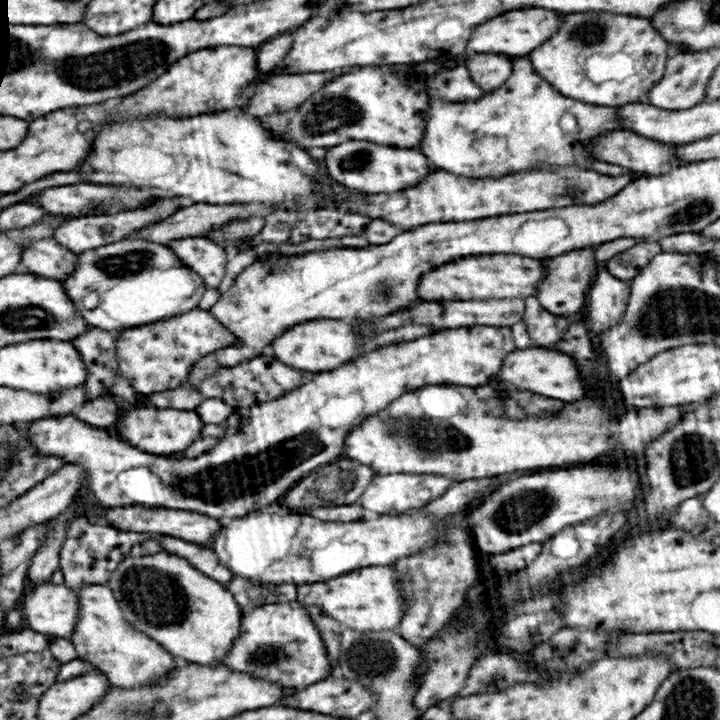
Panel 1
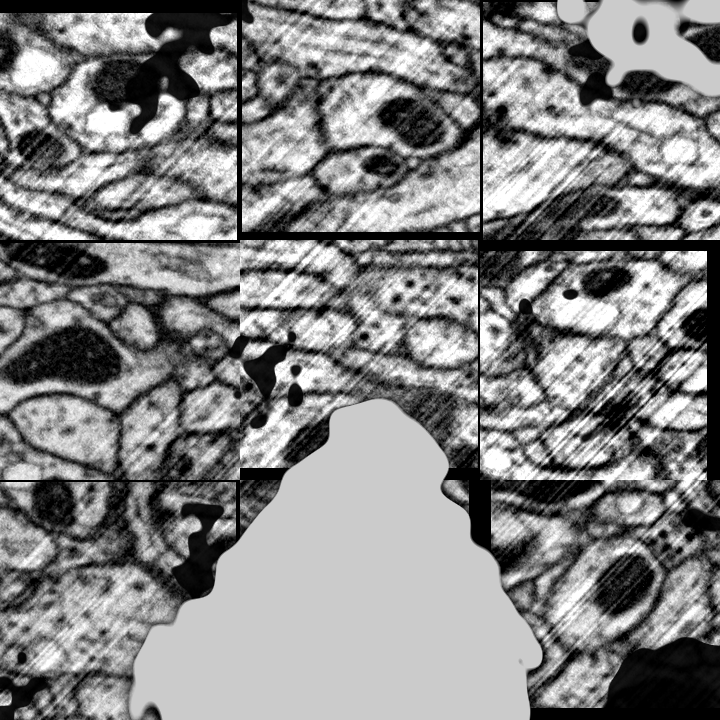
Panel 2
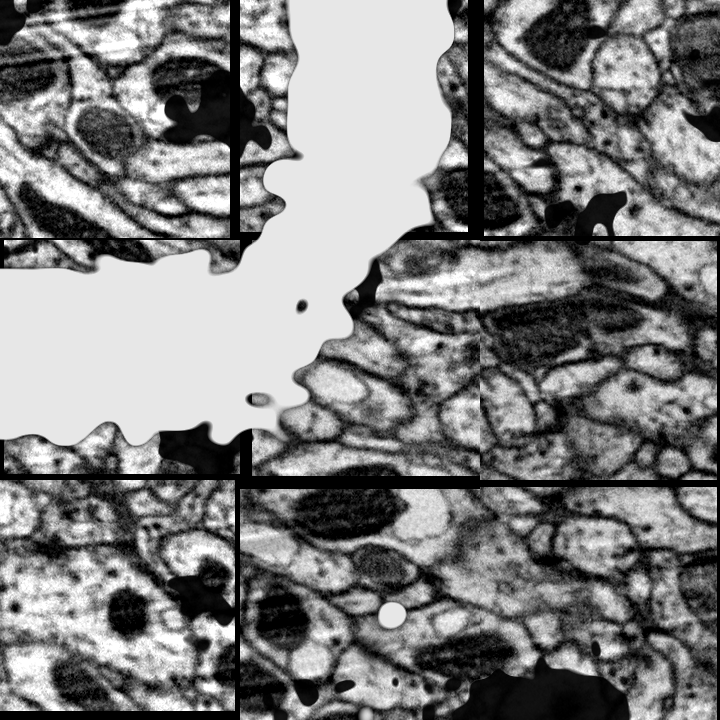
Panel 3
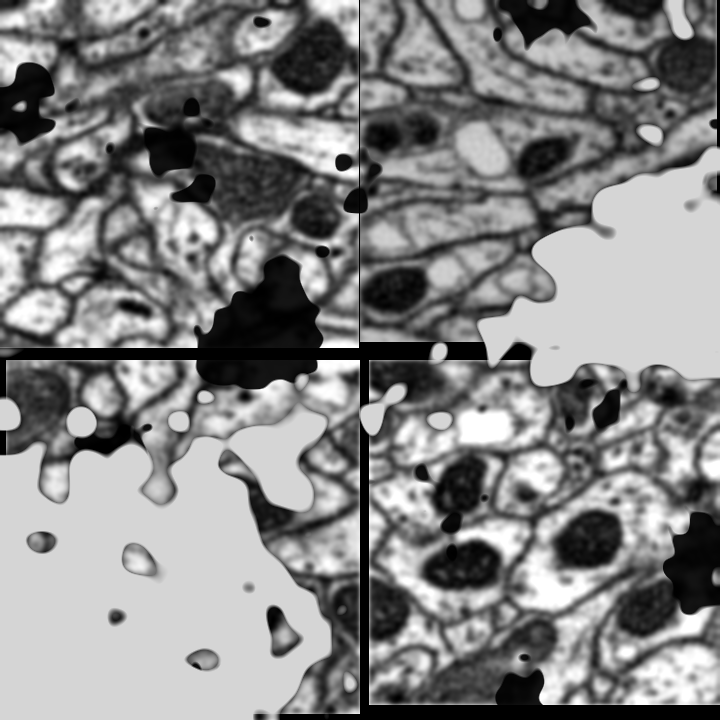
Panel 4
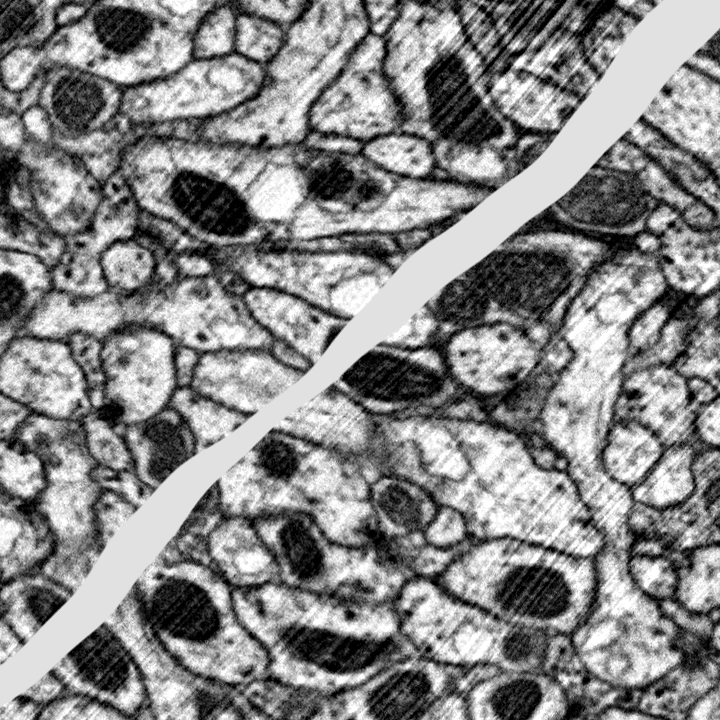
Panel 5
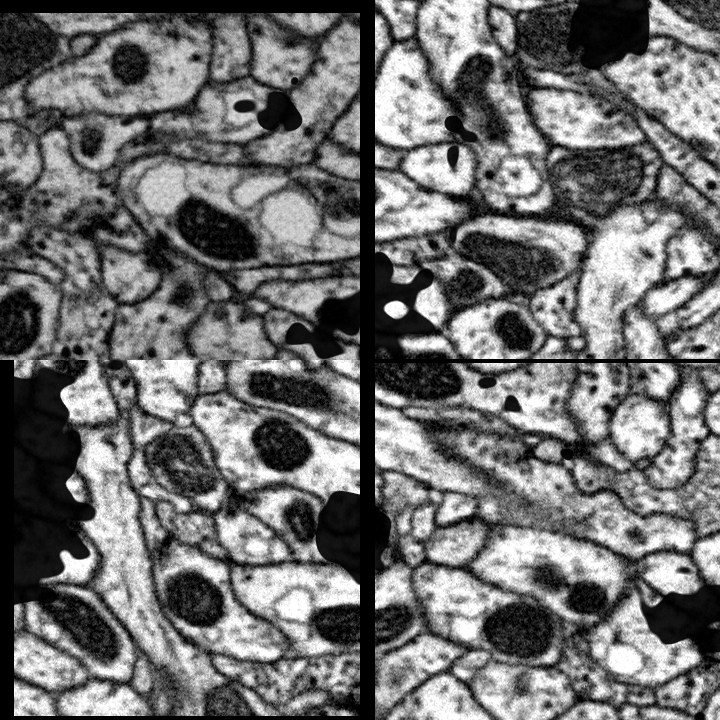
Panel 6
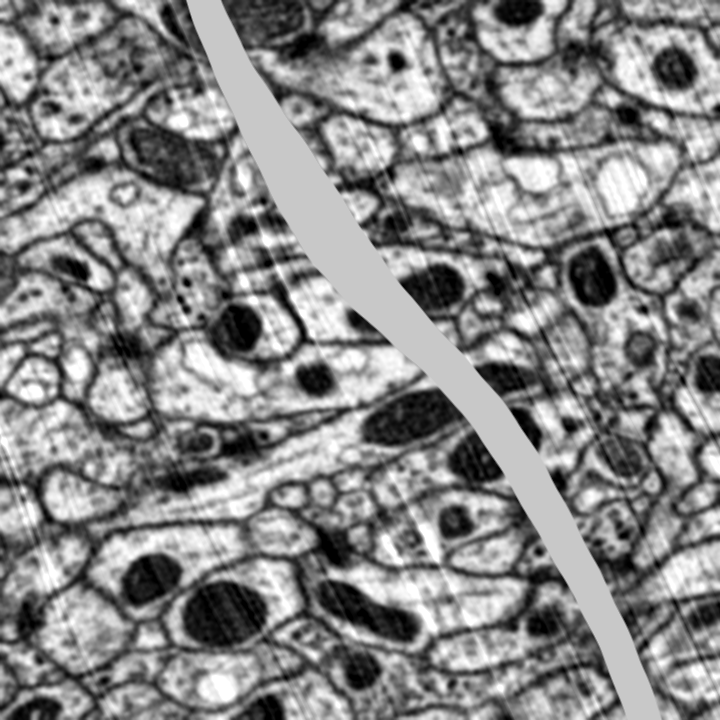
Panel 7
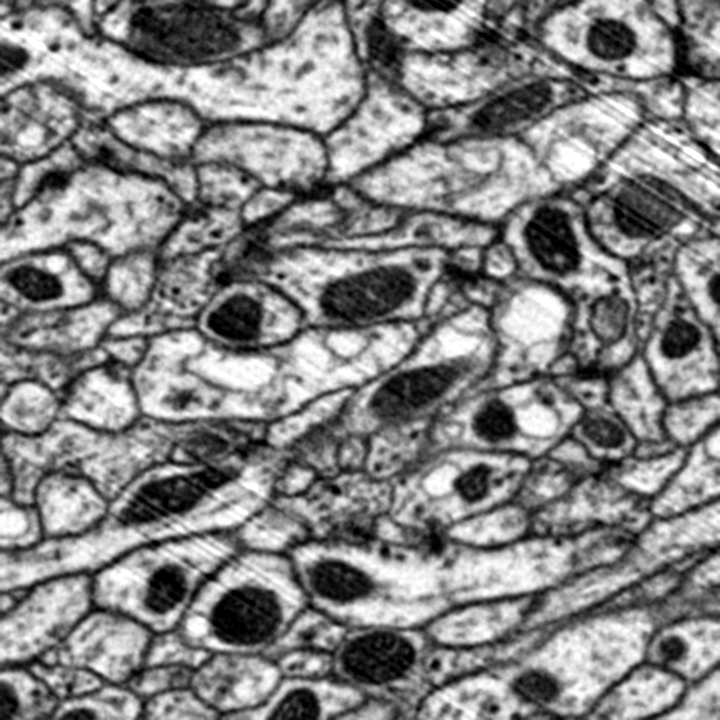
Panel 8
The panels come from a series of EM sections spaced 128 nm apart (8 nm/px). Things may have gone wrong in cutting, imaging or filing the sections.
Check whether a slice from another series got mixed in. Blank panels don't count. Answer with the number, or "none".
none

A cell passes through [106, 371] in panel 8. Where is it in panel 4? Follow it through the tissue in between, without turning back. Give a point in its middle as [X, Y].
[144, 373]

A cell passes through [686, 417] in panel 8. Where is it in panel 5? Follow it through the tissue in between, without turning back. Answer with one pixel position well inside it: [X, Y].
[1, 418]

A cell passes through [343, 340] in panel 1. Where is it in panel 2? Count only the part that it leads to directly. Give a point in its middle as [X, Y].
[437, 344]

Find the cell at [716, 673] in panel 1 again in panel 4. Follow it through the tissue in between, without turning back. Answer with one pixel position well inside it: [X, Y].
[685, 675]

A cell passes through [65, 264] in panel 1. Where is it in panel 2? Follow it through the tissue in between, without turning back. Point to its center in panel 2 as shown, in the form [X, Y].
[693, 257]

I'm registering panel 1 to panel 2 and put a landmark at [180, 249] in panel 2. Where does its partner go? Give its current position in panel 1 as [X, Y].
[554, 212]

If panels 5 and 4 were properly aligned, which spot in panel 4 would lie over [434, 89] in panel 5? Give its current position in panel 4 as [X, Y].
[335, 30]

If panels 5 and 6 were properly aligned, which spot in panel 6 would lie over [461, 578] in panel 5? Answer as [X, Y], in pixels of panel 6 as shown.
[458, 562]

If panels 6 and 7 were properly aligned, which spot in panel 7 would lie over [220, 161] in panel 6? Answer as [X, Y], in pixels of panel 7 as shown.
[570, 146]

